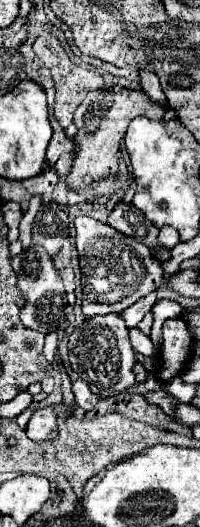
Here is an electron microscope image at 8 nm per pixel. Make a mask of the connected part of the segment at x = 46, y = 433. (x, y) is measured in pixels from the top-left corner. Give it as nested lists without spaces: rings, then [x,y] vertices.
[[[50,406],[40,408],[32,414],[32,418],[28,420],[28,426],[26,426],[26,436],[34,442],[50,440],[56,436],[56,414]]]

